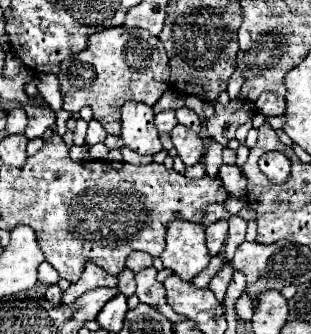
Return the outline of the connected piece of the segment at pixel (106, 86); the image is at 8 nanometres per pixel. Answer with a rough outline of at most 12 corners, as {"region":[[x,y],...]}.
{"region":[[126,26],[88,38],[58,72],[64,110],[120,136],[122,104],[154,106],[168,56]]}

